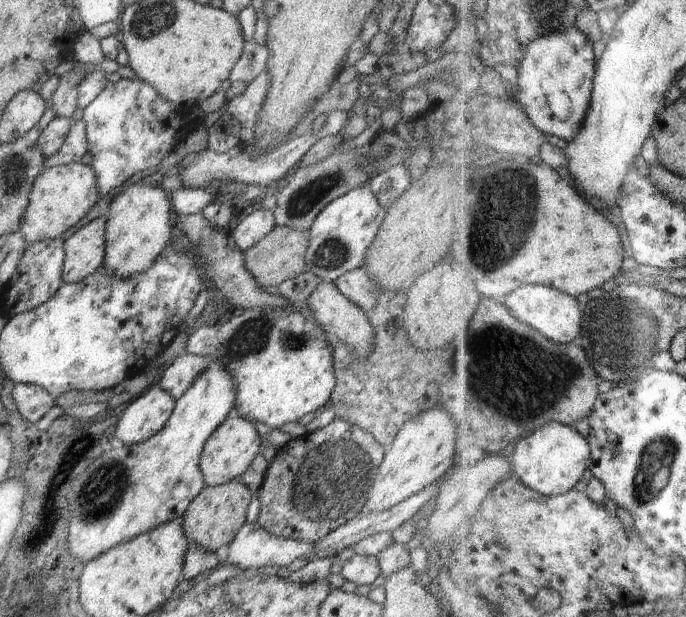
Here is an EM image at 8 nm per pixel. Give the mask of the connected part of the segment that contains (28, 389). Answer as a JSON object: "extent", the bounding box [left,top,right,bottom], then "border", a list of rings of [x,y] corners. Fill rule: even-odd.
{"extent":[12,383,57,422],"border":[[[16,383],[12,398],[22,417],[30,422],[38,422],[57,403],[43,387]]]}

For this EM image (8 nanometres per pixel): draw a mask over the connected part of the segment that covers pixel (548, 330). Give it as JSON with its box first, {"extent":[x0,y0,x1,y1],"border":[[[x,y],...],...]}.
{"extent":[506,285,584,343],"border":[[[544,285],[544,286],[522,286],[514,290],[506,304],[516,312],[519,320],[530,324],[533,328],[542,332],[547,338],[558,343],[575,343],[582,337],[582,322],[584,322],[583,307],[580,306],[578,298],[570,293]]]}

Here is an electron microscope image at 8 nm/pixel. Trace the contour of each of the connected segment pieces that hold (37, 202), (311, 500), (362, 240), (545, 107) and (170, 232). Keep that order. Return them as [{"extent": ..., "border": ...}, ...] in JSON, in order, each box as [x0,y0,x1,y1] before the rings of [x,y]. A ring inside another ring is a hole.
[{"extent":[21,163,99,244],"border":[[[82,163],[57,165],[36,178],[30,192],[29,204],[23,215],[21,232],[28,244],[60,239],[62,234],[76,226],[99,200],[95,171]]]},{"extent":[256,418,387,544],"border":[[[337,418],[325,428],[320,428],[320,430],[310,433],[307,432],[304,436],[296,437],[289,442],[286,442],[282,448],[278,449],[278,452],[274,457],[274,462],[269,464],[268,471],[265,473],[263,484],[261,485],[259,493],[256,496],[262,505],[257,524],[261,528],[264,528],[268,533],[278,537],[304,540],[312,544],[320,543],[330,532],[333,532],[336,528],[343,526],[346,522],[353,520],[362,512],[362,507],[367,504],[367,497],[370,493],[370,488],[372,488],[372,484],[374,484],[374,480],[377,478],[378,468],[382,463],[386,451],[387,448],[381,446],[368,432],[360,430],[359,427],[353,426],[352,424],[345,422],[343,419]]]},{"extent":[305,184,385,283],"border":[[[368,184],[334,200],[318,214],[310,231],[306,232],[309,248],[305,268],[326,283],[334,283],[346,272],[361,268],[384,218],[385,209],[376,201]]]},{"extent":[514,26,597,144],"border":[[[578,26],[568,31],[552,31],[528,48],[524,64],[519,69],[519,86],[514,93],[540,131],[570,144],[583,132],[589,118],[597,75],[593,43]]]},{"extent":[103,175,176,277],"border":[[[142,175],[133,179],[122,186],[122,192],[110,202],[110,212],[105,220],[103,267],[115,277],[132,277],[148,269],[176,236],[170,193],[149,181]]]}]

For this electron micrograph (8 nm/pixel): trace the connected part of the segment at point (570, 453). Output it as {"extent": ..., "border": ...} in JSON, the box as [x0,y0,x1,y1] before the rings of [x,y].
{"extent":[511,421,592,496],"border":[[[553,421],[520,441],[512,453],[511,464],[516,477],[543,496],[561,496],[576,489],[576,485],[591,466],[592,450],[587,438],[576,428]]]}

